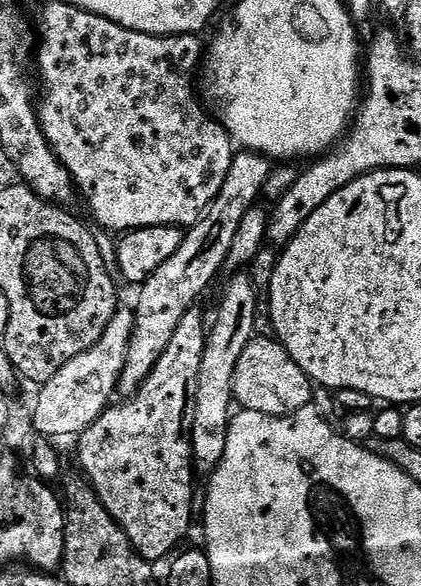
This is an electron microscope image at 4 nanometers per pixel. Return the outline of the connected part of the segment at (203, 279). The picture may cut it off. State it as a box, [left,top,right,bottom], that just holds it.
[119,149,270,395]

